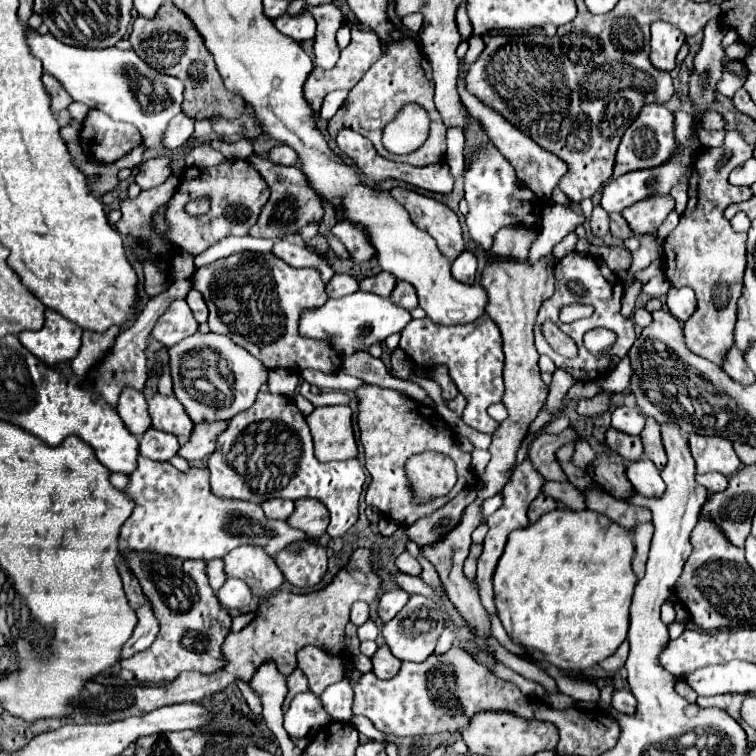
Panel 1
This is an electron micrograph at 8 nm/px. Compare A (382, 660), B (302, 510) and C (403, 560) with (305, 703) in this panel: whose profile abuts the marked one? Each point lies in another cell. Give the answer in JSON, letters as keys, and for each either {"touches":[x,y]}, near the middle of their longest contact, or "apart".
{"A":"apart","B":"apart","C":"apart"}

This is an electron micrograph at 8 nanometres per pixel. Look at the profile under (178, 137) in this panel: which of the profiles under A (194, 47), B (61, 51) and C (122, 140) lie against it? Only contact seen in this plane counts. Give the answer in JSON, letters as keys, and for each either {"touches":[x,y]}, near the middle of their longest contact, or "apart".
{"A":{"touches":[188,116]},"B":{"touches":[166,126]},"C":"apart"}

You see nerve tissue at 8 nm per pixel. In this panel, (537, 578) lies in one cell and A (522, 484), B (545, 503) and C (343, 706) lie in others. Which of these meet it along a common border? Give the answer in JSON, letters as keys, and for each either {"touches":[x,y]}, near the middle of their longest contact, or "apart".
{"A":{"touches":[496,566]},"B":{"touches":[543,514]},"C":"apart"}

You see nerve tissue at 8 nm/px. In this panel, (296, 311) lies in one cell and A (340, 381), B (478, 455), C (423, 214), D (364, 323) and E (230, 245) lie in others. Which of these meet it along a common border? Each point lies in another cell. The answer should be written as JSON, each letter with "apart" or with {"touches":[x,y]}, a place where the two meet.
{"A":{"touches":[319,370]},"B":"apart","C":"apart","D":{"touches":[317,338]},"E":{"touches":[232,254]}}

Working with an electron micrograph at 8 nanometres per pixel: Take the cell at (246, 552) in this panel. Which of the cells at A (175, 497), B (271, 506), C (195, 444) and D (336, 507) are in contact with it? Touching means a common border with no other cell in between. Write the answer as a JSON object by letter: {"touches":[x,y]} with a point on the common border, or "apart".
{"A":{"touches":[252,545]},"B":"apart","C":"apart","D":"apart"}

